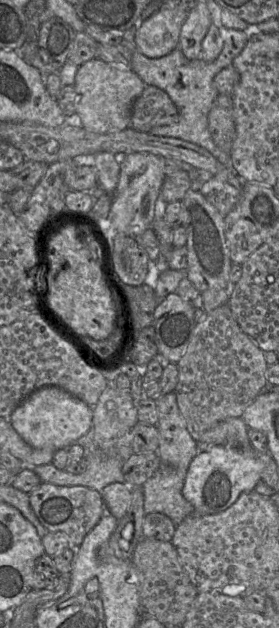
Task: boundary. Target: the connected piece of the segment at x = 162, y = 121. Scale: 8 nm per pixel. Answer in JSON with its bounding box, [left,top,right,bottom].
[131,85,179,133]

